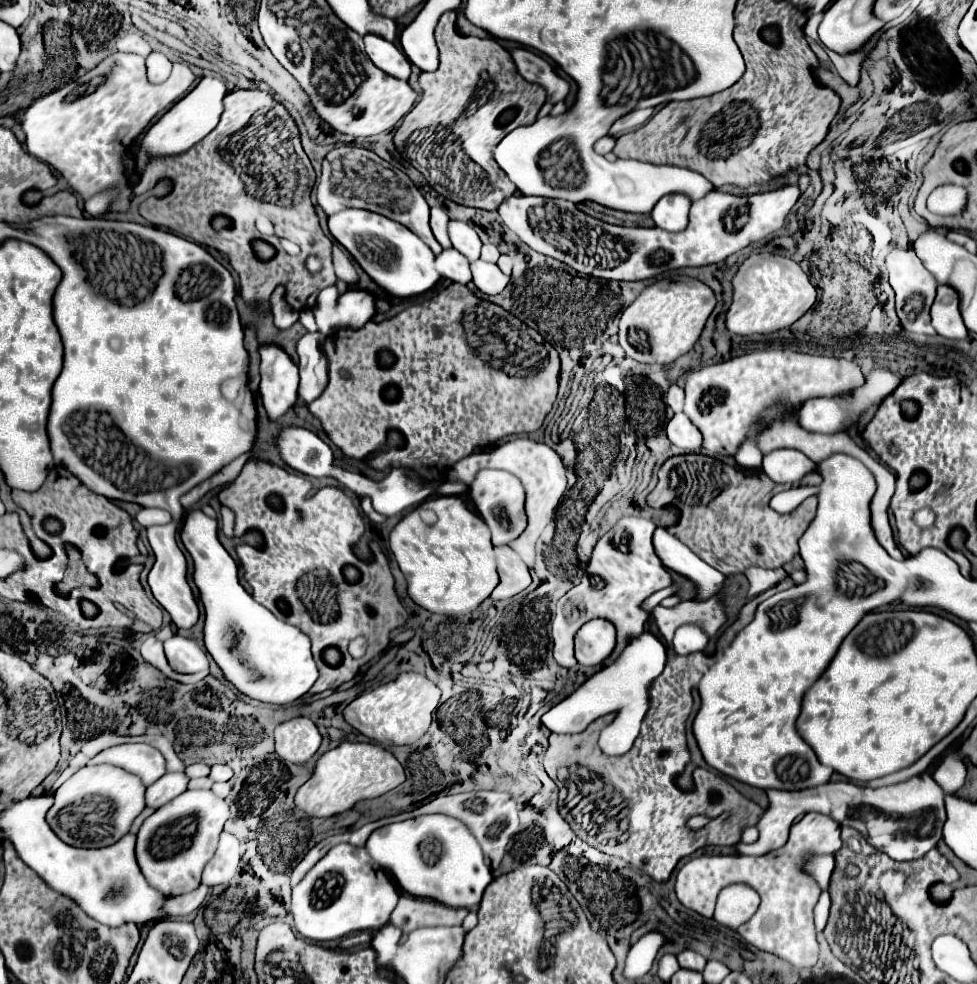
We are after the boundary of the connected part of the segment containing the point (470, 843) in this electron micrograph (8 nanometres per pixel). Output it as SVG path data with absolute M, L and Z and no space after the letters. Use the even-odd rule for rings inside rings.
M425 814L425 816L413 818L413 820L403 820L397 824L377 828L369 836L365 848L371 854L371 858L377 864L381 864L381 868L385 868L393 874L397 884L407 894L419 896L419 898L431 898L431 900L437 900L451 908L467 908L467 910L475 908L481 902L483 890L493 880L491 870L485 864L481 846L477 844L475 836L469 832L469 828L461 820L445 816L445 814Z

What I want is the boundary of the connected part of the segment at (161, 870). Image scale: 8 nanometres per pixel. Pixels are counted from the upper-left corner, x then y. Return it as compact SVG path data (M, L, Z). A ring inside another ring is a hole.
M187 790L153 812L137 834L137 862L147 882L165 896L179 896L201 884L201 872L217 850L217 840L229 818L229 804L211 790Z

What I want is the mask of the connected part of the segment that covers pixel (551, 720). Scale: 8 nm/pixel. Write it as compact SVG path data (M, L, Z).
M649 632L633 640L623 654L607 668L601 668L585 684L581 684L571 696L553 706L543 714L541 724L555 734L575 734L583 732L599 716L615 712L613 724L603 728L599 736L599 748L609 756L621 756L631 750L635 738L639 736L641 722L650 707L649 686L661 674L666 664L665 646Z

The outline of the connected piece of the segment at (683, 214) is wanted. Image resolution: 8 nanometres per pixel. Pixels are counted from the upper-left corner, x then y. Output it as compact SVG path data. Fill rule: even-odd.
M669 194L655 204L651 218L657 228L663 228L667 232L681 232L687 226L689 208L691 208L689 198L681 194Z

